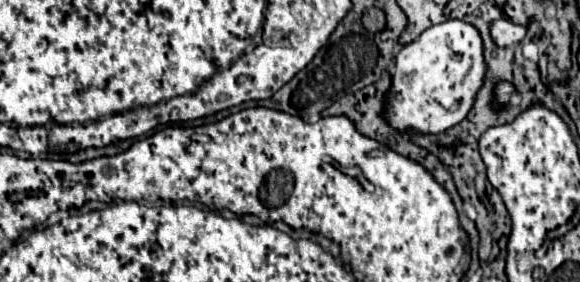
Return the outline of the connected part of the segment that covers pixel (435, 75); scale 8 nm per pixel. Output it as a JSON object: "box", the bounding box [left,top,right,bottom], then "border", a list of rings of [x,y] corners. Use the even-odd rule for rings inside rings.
{"box":[385,20,487,134],"border":[[[463,20],[431,26],[417,40],[405,44],[393,62],[395,72],[387,94],[385,118],[397,130],[415,128],[423,134],[441,134],[459,124],[469,114],[487,74],[481,34],[473,24]]]}

